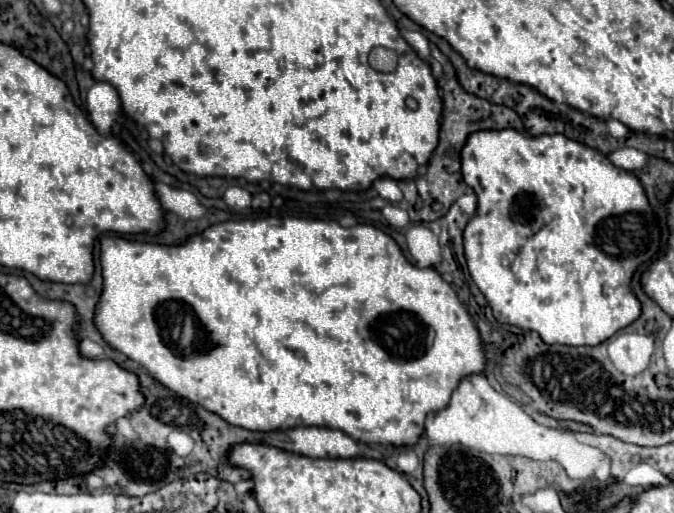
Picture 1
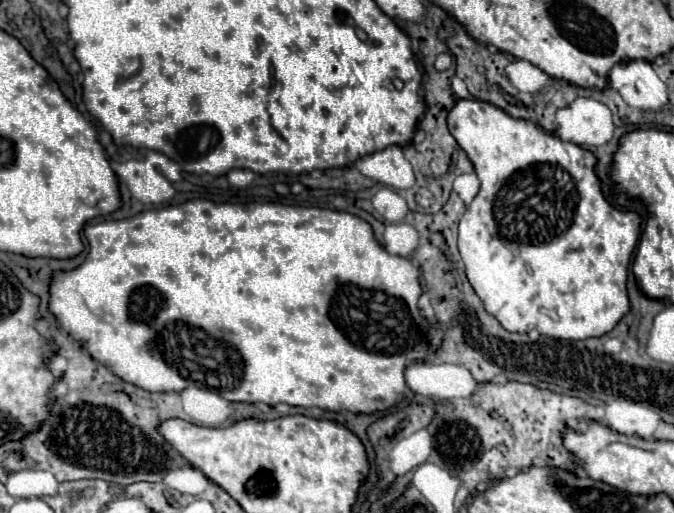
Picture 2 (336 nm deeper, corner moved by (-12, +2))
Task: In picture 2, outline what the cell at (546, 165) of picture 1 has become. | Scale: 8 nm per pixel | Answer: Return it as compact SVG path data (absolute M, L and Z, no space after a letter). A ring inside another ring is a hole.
M456 99L452 111L448 113L448 129L454 135L454 139L458 141L458 145L470 157L474 171L482 183L478 195L466 207L466 213L460 219L458 249L460 249L460 257L466 265L466 277L468 277L470 285L474 287L476 295L482 299L486 311L490 315L494 315L506 331L516 331L516 333L528 333L530 329L538 329L542 335L548 335L554 339L576 341L576 339L588 339L588 337L602 337L608 331L612 331L614 325L630 309L628 293L626 293L626 277L628 277L630 257L632 257L636 243L640 238L640 223L642 221L634 211L630 211L630 213L618 211L604 199L604 195L600 191L600 181L594 173L596 157L588 149L582 149L574 143L562 141L560 137L556 137L548 131L542 131L542 127L536 123L530 123L526 119L514 119L508 113L504 113L500 107L486 103L486 101L478 101L478 99Z

